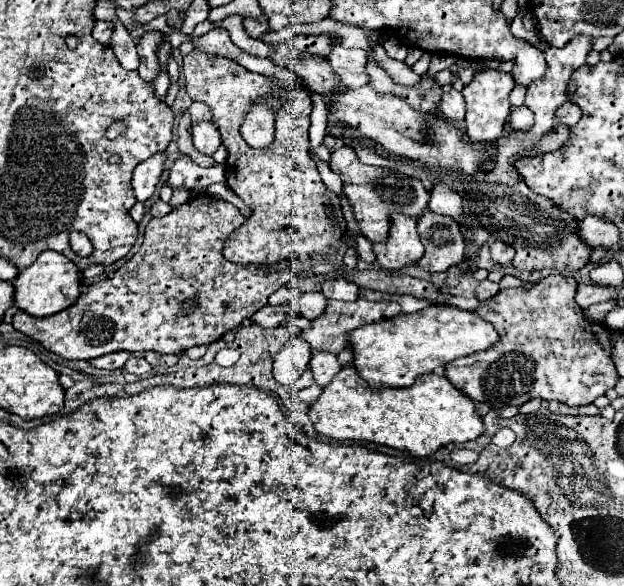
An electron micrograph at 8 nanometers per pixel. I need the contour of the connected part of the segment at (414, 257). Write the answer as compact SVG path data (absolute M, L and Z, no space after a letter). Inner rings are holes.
M405 214L391 216L389 236L381 244L373 244L377 262L385 270L399 270L403 266L413 266L423 256L423 244L417 236L417 218Z

